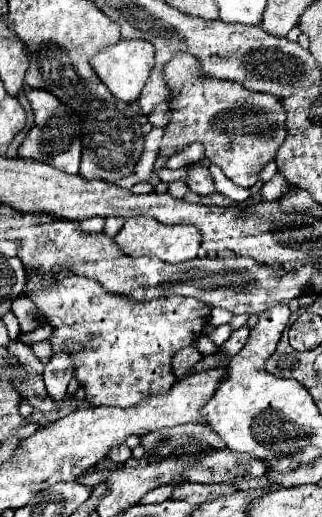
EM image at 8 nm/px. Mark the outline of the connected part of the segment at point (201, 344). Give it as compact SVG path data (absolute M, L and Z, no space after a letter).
M207 335L199 336L193 343L193 346L204 356L215 354L219 351L219 346L215 345Z

